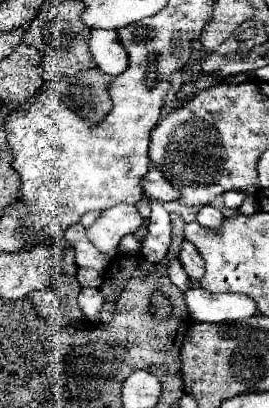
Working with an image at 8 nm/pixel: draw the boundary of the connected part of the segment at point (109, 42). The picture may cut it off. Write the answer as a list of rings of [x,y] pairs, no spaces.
[[[93,30],[89,46],[101,72],[117,76],[127,68],[127,52],[117,38],[117,30]]]

